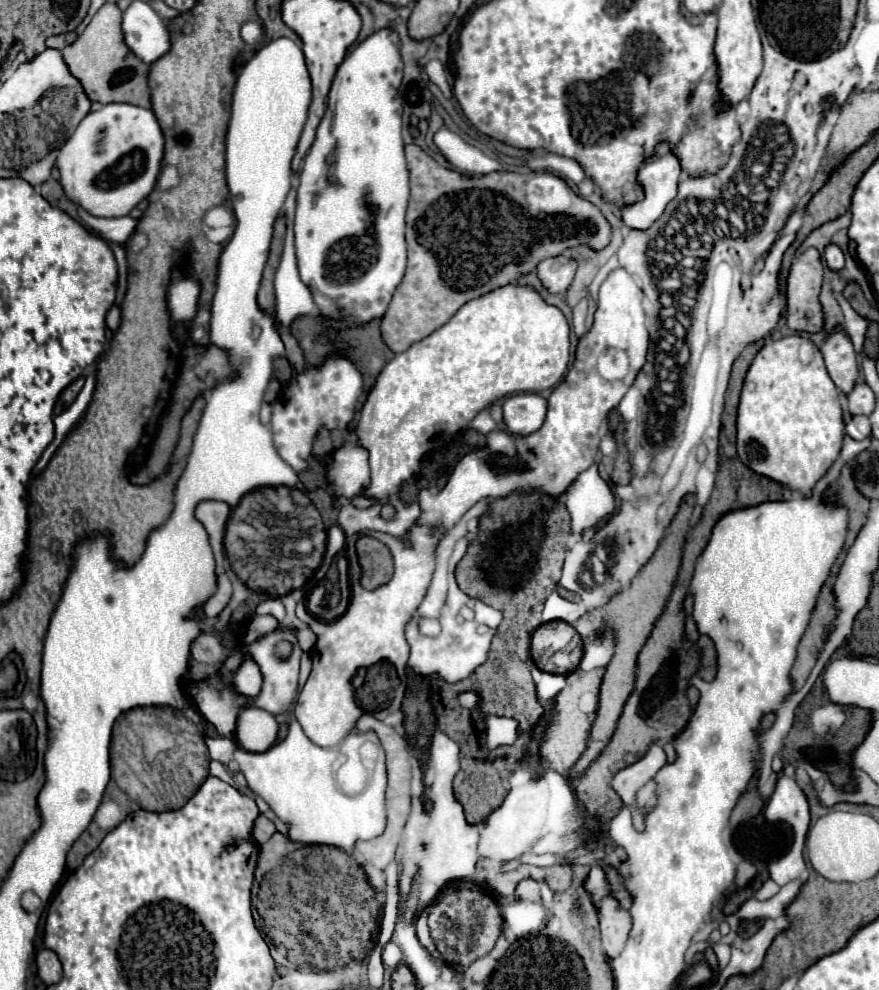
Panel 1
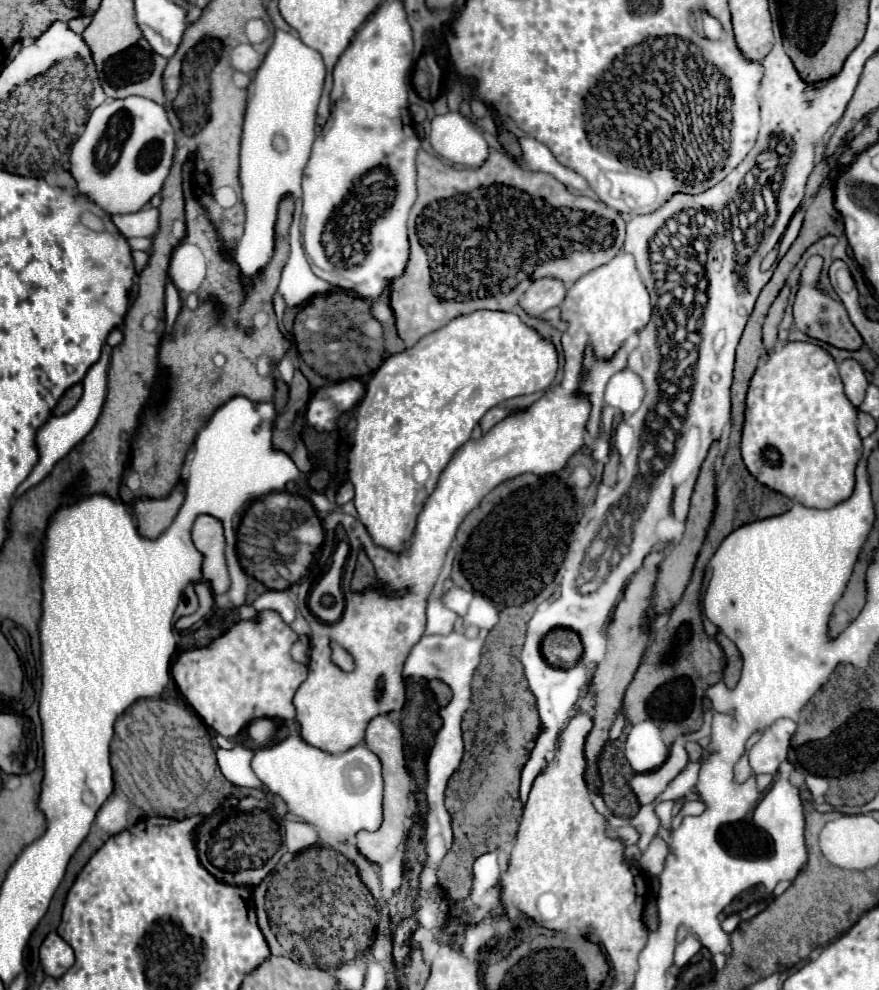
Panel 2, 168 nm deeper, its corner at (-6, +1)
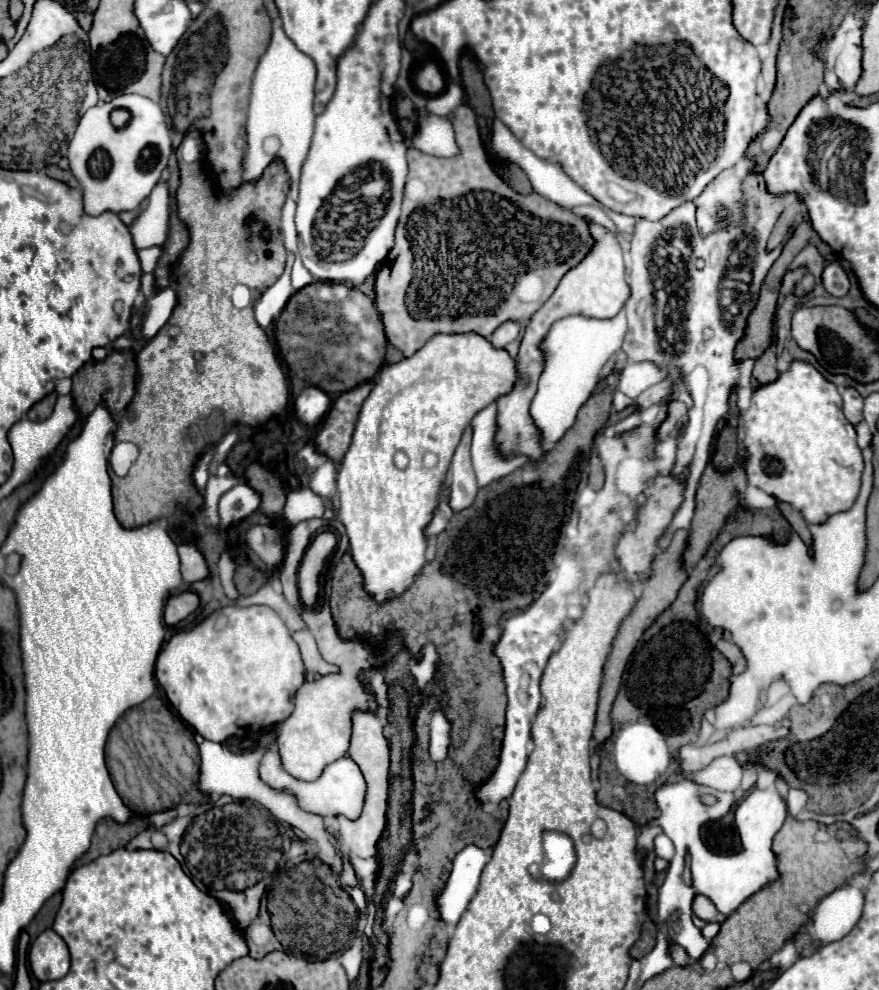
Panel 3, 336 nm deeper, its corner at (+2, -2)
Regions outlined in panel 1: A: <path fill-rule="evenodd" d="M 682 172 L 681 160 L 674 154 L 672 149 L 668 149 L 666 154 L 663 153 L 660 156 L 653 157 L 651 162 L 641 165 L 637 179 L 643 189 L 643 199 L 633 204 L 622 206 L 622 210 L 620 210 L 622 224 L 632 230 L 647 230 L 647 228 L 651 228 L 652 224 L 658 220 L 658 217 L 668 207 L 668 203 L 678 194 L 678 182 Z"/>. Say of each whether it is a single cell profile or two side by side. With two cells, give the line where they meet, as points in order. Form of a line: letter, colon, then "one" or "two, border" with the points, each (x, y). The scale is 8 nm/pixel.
A: one

